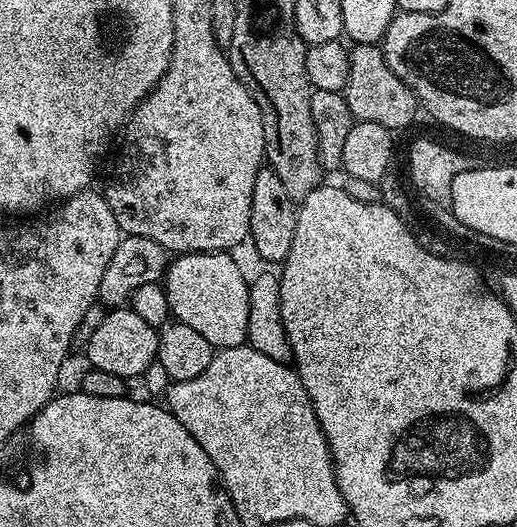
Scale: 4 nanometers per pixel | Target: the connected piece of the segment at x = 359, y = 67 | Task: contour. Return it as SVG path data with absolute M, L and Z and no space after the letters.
M375 43L355 44L348 52L350 73L342 92L346 105L350 105L350 113L356 121L374 121L374 125L382 125L393 133L399 133L416 119L418 104L416 95L398 77L394 77L394 69L386 65L383 50Z

